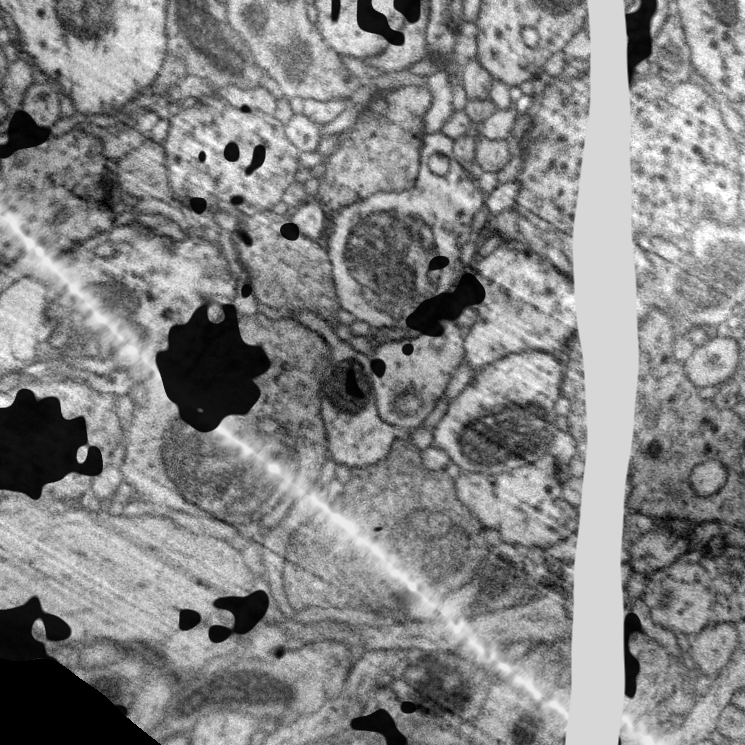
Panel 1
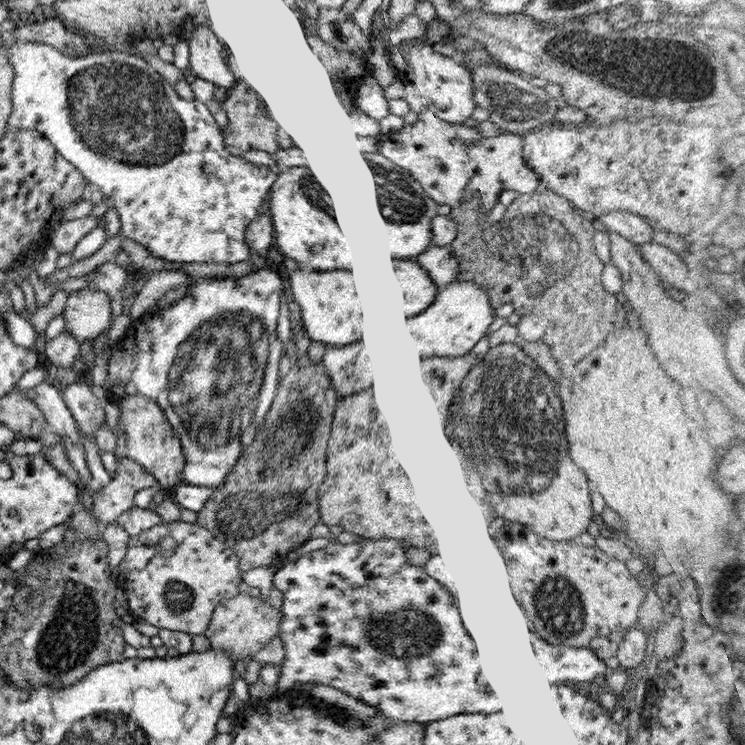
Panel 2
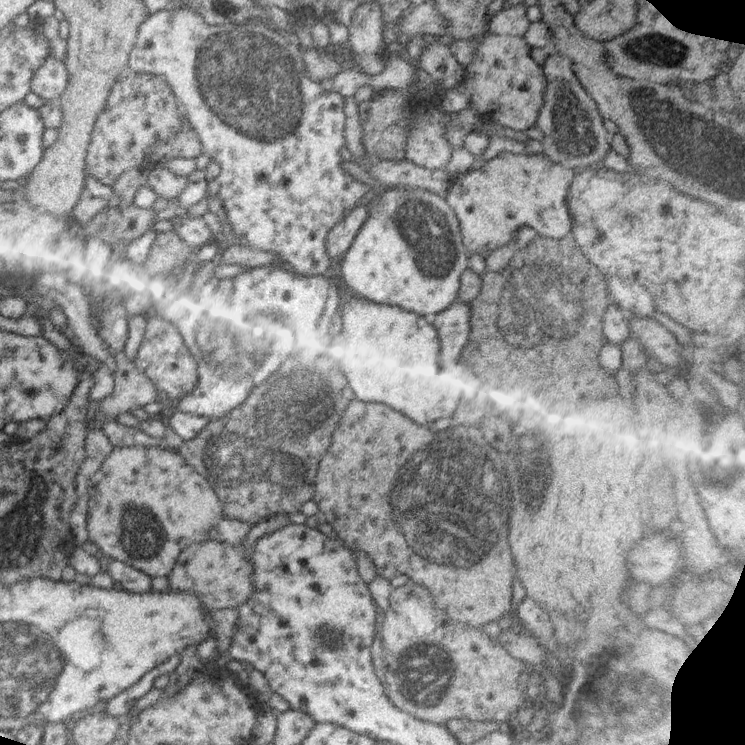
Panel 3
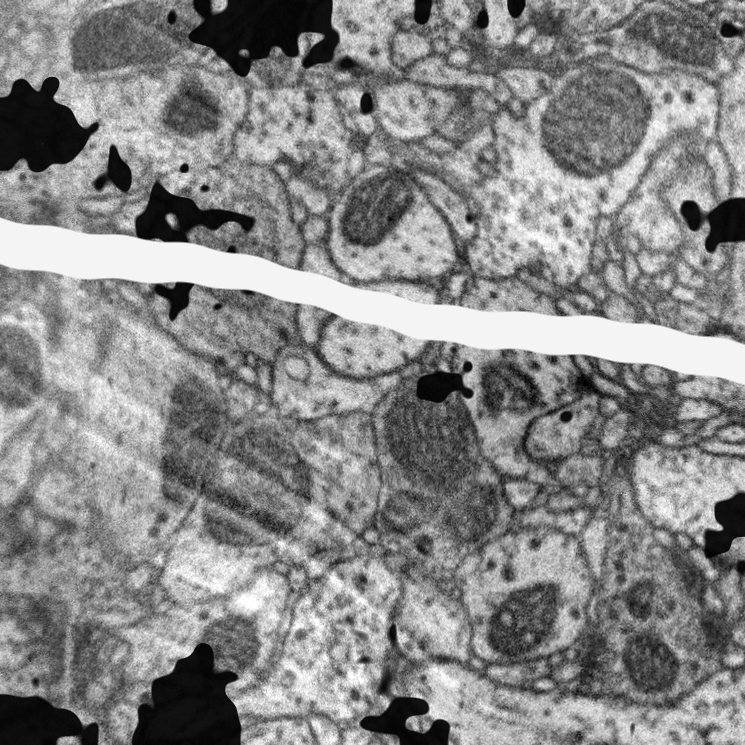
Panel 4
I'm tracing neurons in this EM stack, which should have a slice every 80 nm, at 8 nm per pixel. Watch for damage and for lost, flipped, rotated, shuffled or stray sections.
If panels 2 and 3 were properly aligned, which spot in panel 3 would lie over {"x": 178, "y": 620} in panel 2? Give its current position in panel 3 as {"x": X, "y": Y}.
{"x": 136, "y": 556}

